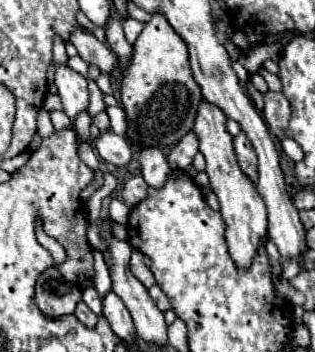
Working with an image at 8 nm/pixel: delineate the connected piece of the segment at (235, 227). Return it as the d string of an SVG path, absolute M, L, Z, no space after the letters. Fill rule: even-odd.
M200 101L194 135L198 137L200 153L206 159L206 175L210 179L210 189L216 193L220 201L220 213L226 221L226 241L230 247L230 255L238 267L248 267L258 245L266 237L266 205L260 193L256 191L256 183L240 169L236 161L236 153L232 147L232 135L226 131L226 115L220 107L208 101Z

